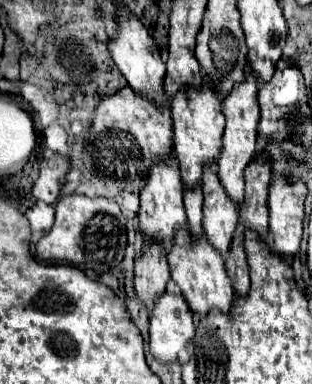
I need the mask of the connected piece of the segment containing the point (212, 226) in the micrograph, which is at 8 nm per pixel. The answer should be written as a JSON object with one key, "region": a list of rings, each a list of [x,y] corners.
{"region":[[[215,165],[203,171],[203,197],[203,233],[221,255],[227,255],[239,213],[219,185]]]}

